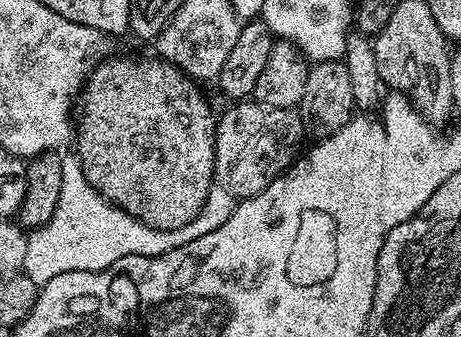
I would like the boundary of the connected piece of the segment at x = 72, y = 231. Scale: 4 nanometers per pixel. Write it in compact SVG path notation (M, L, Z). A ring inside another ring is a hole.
M64 154L62 160L61 195L57 197L57 209L53 209L53 217L46 225L34 228L27 237L21 271L36 285L45 284L53 276L70 271L100 271L111 267L113 261L121 261L121 257L153 257L169 253L197 237L205 237L205 233L213 233L213 229L221 229L221 225L225 225L235 212L235 198L223 187L212 185L205 205L197 217L189 221L189 225L181 225L181 229L153 229L98 195L93 185L89 185L83 166L74 154Z

